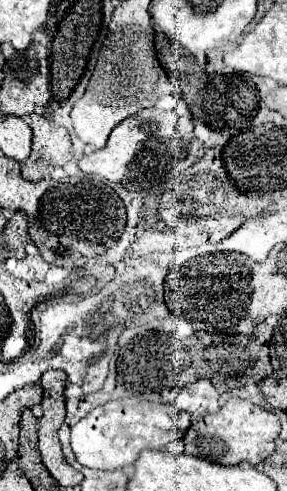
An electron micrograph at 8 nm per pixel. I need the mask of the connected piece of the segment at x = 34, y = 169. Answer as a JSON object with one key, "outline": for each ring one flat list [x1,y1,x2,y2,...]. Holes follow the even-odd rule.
{"outline":[[54,109,50,111,50,119,46,117,32,117,32,123,30,123,32,131,34,131,34,143,32,143,32,155,28,157,28,167,26,163,22,165,22,177,24,179,30,179,30,181,40,181,40,179,46,179,50,177,50,173,56,169,56,167,66,167,66,165,76,165,78,159,82,155,88,155,92,151,96,151,98,147,92,147,92,145,86,145,82,143,80,139,76,139,72,127,70,127,70,111,68,109],[70,145,70,147,68,147],[36,161,42,161,42,163,36,163],[46,161,46,163,44,163]]}

